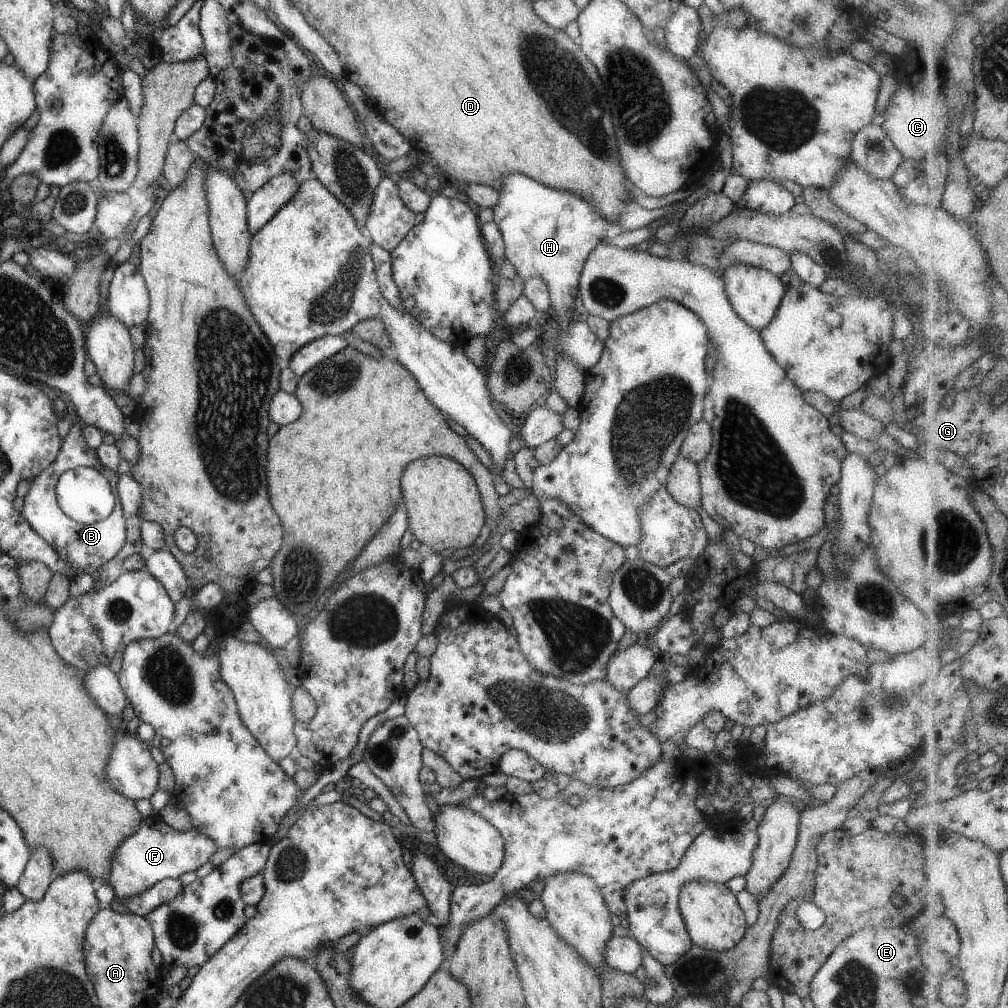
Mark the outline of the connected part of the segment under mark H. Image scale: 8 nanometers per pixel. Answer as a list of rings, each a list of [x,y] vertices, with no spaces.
[[[507,174],[503,178],[503,184],[501,184],[498,194],[497,204],[492,208],[492,221],[497,224],[501,238],[503,238],[505,248],[503,257],[513,266],[516,275],[521,280],[535,277],[541,278],[545,282],[550,306],[555,310],[558,330],[563,330],[571,322],[571,319],[581,316],[577,307],[579,274],[589,252],[601,243],[601,238],[611,232],[607,226],[607,220],[601,216],[598,210],[593,210],[591,204],[587,200],[583,200],[581,196],[543,186],[521,174]]]

